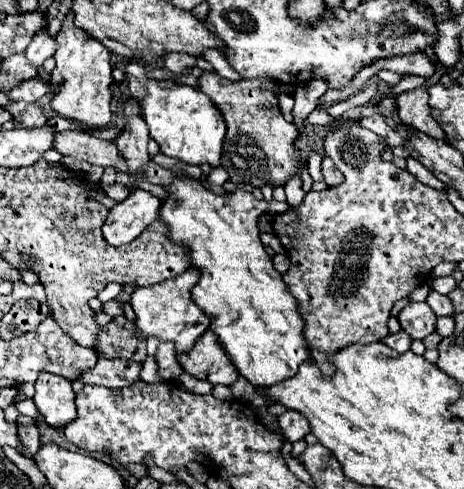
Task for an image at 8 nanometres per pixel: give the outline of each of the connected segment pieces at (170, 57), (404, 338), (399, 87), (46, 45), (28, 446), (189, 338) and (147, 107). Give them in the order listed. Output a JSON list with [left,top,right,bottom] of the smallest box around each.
[[162,52,196,74],[384,330,412,354],[390,76,426,98],[24,30,56,68],[18,426,40,454],[130,268,210,352],[126,62,226,166]]

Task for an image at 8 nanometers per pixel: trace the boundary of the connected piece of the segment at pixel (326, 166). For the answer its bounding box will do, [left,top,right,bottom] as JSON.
[322,156,344,186]

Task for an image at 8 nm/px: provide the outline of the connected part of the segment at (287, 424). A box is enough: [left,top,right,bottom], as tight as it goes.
[278,410,310,442]

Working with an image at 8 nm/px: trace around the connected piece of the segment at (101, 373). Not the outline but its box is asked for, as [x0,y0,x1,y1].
[76,358,142,388]

